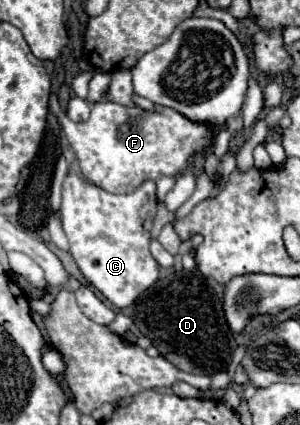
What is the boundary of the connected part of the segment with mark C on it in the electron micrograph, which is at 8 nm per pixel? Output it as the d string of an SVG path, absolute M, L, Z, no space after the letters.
M68 173L62 185L62 225L70 241L70 253L82 271L82 275L118 309L124 309L136 301L136 297L152 287L158 279L158 263L150 255L150 229L156 215L156 185L154 181L144 181L134 193L114 195L74 173Z

